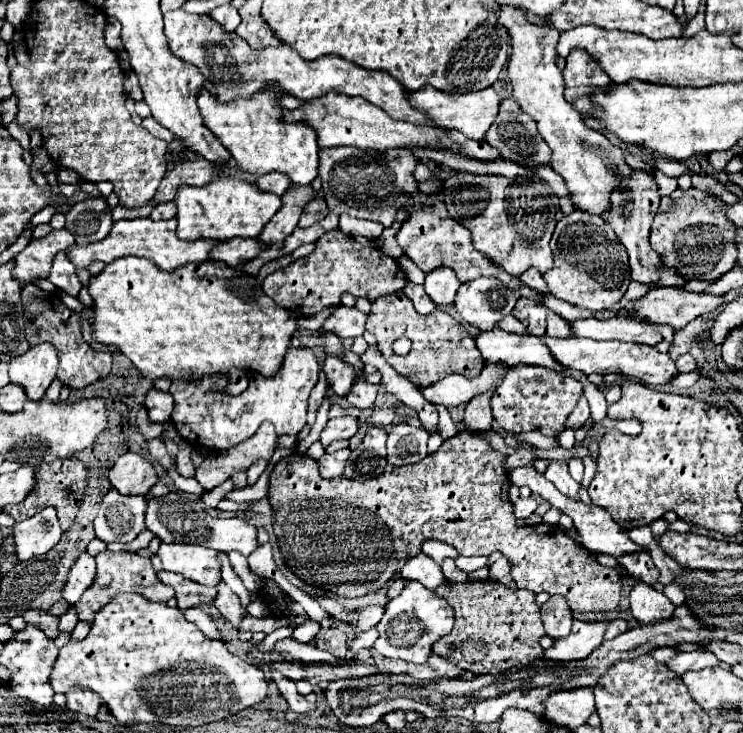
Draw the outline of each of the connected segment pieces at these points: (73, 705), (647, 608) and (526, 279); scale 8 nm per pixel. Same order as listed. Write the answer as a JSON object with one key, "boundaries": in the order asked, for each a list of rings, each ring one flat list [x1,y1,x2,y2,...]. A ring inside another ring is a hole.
{"boundaries":[[[75,688,67,694,67,708,71,712,79,712,79,714,85,714,85,716,97,716,97,712,101,708,101,700,91,690]],[[637,582,631,590,631,612,639,624,655,624,669,620,675,606,665,598,663,592,653,590,649,584]],[[529,268,529,270,521,276,521,282,523,282,527,288,531,288,533,292,549,292,543,276,541,276,535,268]]]}

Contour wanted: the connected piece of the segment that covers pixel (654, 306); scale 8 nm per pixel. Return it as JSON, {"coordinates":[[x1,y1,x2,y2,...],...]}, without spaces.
{"coordinates":[[651,288,631,312,653,324,667,324,675,330,685,328,691,320,717,310,723,304,723,296,691,294,681,288]]}

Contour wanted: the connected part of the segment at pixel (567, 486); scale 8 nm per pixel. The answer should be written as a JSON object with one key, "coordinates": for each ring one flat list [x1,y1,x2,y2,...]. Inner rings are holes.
{"coordinates":[[549,460,549,468,545,472,545,478,557,486,567,498,579,500,579,482,575,482,567,472,567,462,555,462]]}

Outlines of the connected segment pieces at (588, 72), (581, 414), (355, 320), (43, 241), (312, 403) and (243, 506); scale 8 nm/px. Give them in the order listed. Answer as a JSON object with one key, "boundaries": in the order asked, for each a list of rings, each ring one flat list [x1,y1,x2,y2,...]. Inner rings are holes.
{"boundaries":[[[573,50,567,56,563,76,567,102,581,114,591,114,591,92,607,92,607,88,611,88,611,78,603,74,599,64,591,60,587,52,581,50]],[[581,398,579,400,579,404,577,404,577,408,573,410,573,414,567,418,567,424,565,424,565,428,581,428,585,422,587,422,587,418,591,416,591,412,589,412,589,404,587,404,587,400,585,398]],[[339,306,331,312,331,316,323,322,319,332,335,334,339,338,357,338,365,332,365,314,361,314,357,308,345,308]],[[53,230,49,236,31,240,27,248,23,248,15,258,13,276,23,284,33,284,41,278,49,276,53,258,61,250,69,250,75,244,75,238,67,230]],[[321,372,317,386,313,388,313,392,309,396,309,426,313,426,313,422,315,422,315,414,317,414,317,408,321,406,323,398,325,398,325,392,327,392,327,380,325,380,325,374]],[[223,498,217,505,217,509,228,512,247,511,250,504,251,502,235,503]]]}

